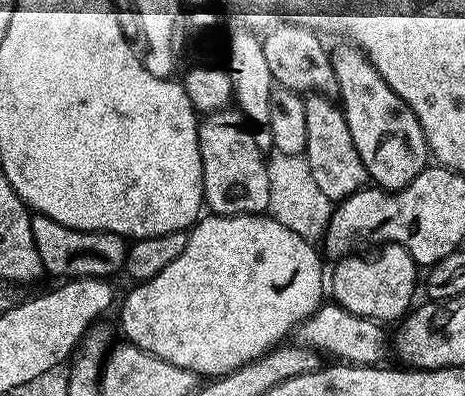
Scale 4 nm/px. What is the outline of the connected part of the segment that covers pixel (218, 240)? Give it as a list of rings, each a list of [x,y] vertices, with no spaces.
[[[259,214],[256,216],[215,216],[207,215],[199,219],[197,223],[189,229],[186,237],[186,245],[182,253],[160,274],[156,274],[152,279],[145,282],[138,282],[133,285],[134,289],[126,296],[126,301],[122,304],[122,332],[129,343],[138,348],[144,348],[151,352],[153,356],[159,356],[164,362],[172,362],[172,366],[184,366],[184,370],[192,370],[204,378],[223,376],[256,358],[260,358],[265,352],[270,352],[273,348],[279,347],[285,341],[285,336],[295,331],[301,324],[309,318],[317,308],[322,307],[324,297],[324,276],[322,280],[322,260],[318,257],[315,246],[309,239],[294,233],[288,226],[282,226],[280,222],[273,219],[269,214]]]

